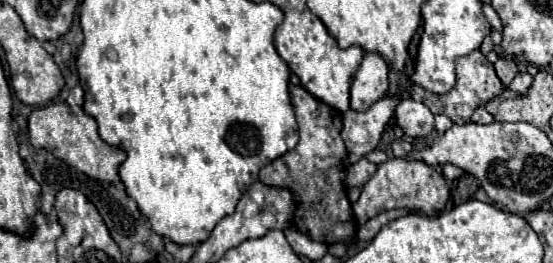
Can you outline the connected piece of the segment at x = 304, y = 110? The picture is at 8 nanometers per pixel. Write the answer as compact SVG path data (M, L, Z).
M291 86L291 104L295 108L299 124L299 144L287 154L279 156L275 162L267 164L259 172L259 180L269 186L291 188L297 196L297 210L293 224L307 232L311 238L333 244L333 242L351 242L357 222L353 218L351 204L347 200L343 176L345 168L341 164L345 156L345 144L341 140L341 112L319 102L315 96L307 94L303 86Z

